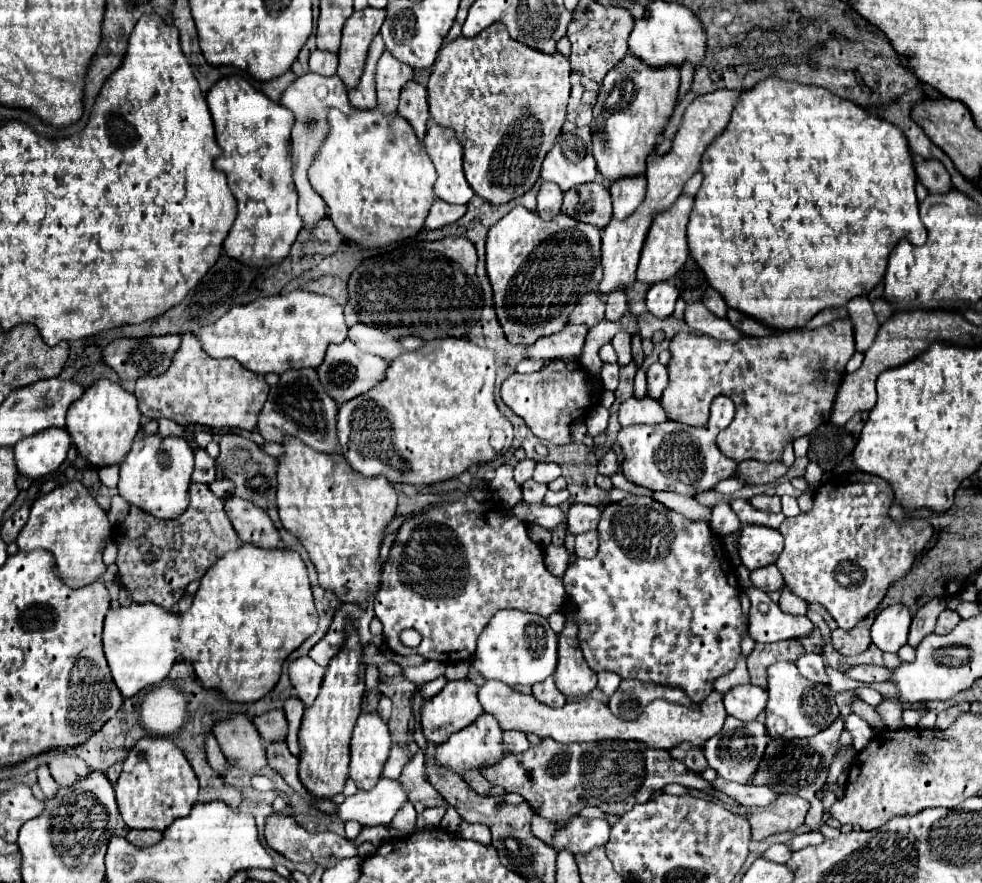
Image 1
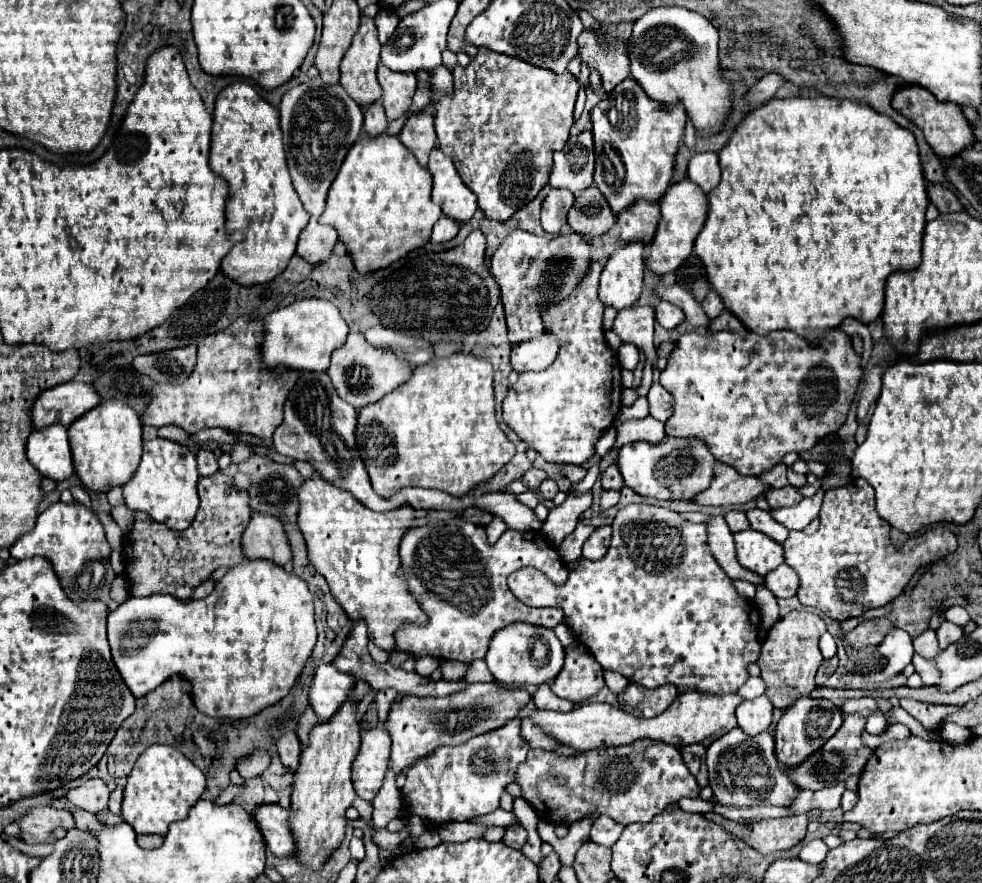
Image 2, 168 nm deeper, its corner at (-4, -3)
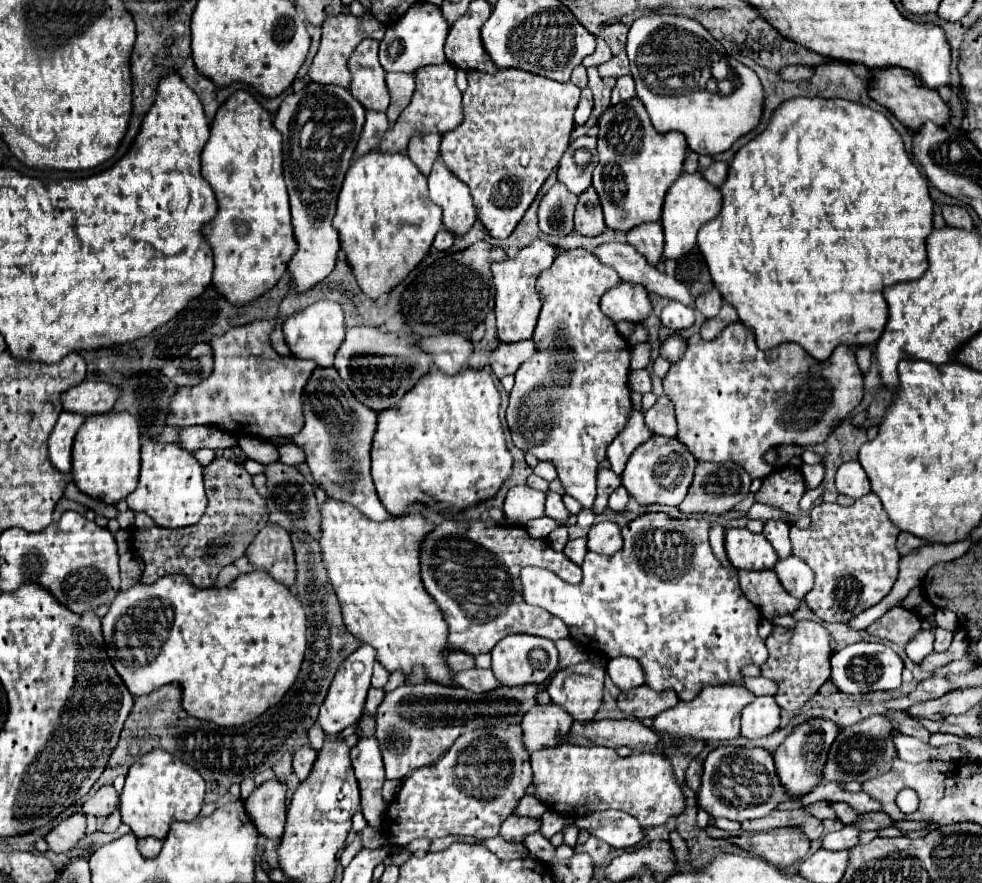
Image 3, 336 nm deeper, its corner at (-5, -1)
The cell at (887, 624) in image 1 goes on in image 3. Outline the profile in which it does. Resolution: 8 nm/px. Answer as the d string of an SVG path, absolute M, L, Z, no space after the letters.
M852 644L838 650L832 660L832 674L830 680L842 694L866 694L866 692L880 692L880 690L896 690L902 684L902 658L884 644Z

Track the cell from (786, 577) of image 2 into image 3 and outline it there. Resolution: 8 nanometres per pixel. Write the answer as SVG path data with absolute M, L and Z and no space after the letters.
M792 556L788 560L780 560L774 566L780 582L784 584L786 592L792 594L794 598L804 598L812 586L814 586L814 572L808 568L808 564L804 564L804 560Z

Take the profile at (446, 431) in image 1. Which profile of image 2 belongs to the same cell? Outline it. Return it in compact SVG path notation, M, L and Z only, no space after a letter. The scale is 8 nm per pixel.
M455 352L449 358L439 358L413 368L407 384L399 386L379 402L363 406L357 416L355 438L357 450L371 476L371 484L381 496L391 496L403 486L437 488L461 496L479 482L489 480L515 456L515 444L509 442L495 418L493 366L487 358L477 358L465 352Z

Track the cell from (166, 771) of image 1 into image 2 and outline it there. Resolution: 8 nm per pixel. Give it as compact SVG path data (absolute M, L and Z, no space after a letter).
M153 744L137 758L131 774L127 776L121 814L125 822L133 826L135 834L165 836L171 822L187 818L191 806L201 798L203 790L205 776L193 766L191 760L187 760L173 746Z

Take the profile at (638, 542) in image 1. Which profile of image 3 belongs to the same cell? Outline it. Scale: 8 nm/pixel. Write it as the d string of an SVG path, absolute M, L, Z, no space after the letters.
M644 514L636 520L632 520L628 526L622 528L622 536L624 536L624 548L612 556L602 556L602 554L594 554L594 552L588 552L586 558L584 558L584 564L582 564L582 572L584 572L584 578L580 584L568 584L568 582L562 582L556 574L544 570L544 568L524 568L520 578L522 578L522 586L524 586L524 600L528 604L534 604L534 606L540 606L544 610L548 610L550 614L558 616L560 620L566 622L566 626L570 628L570 636L574 640L578 640L588 652L594 652L594 650L600 650L606 658L616 658L616 656L632 656L636 658L642 668L644 668L644 674L646 674L646 684L654 690L674 690L678 694L680 700L688 702L688 700L694 700L694 696L698 696L706 686L718 686L718 684L726 684L726 682L736 682L738 686L742 684L740 678L740 668L746 666L746 664L764 664L766 658L768 658L768 650L764 646L764 640L758 636L758 624L762 620L760 616L760 610L748 602L748 598L744 596L744 592L740 590L740 584L738 584L738 572L736 570L728 570L720 564L720 560L714 556L712 548L710 548L710 542L708 542L708 530L710 530L710 522L708 520L672 520L668 518L666 514Z

